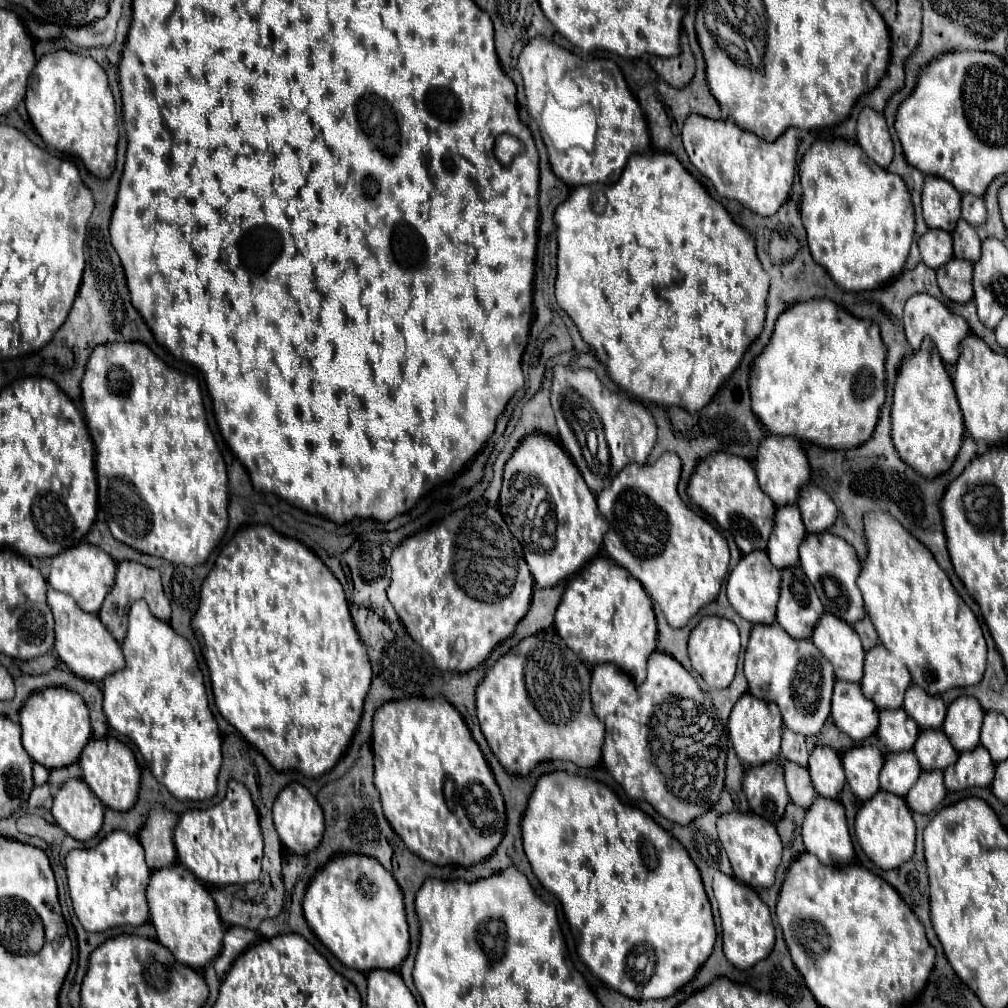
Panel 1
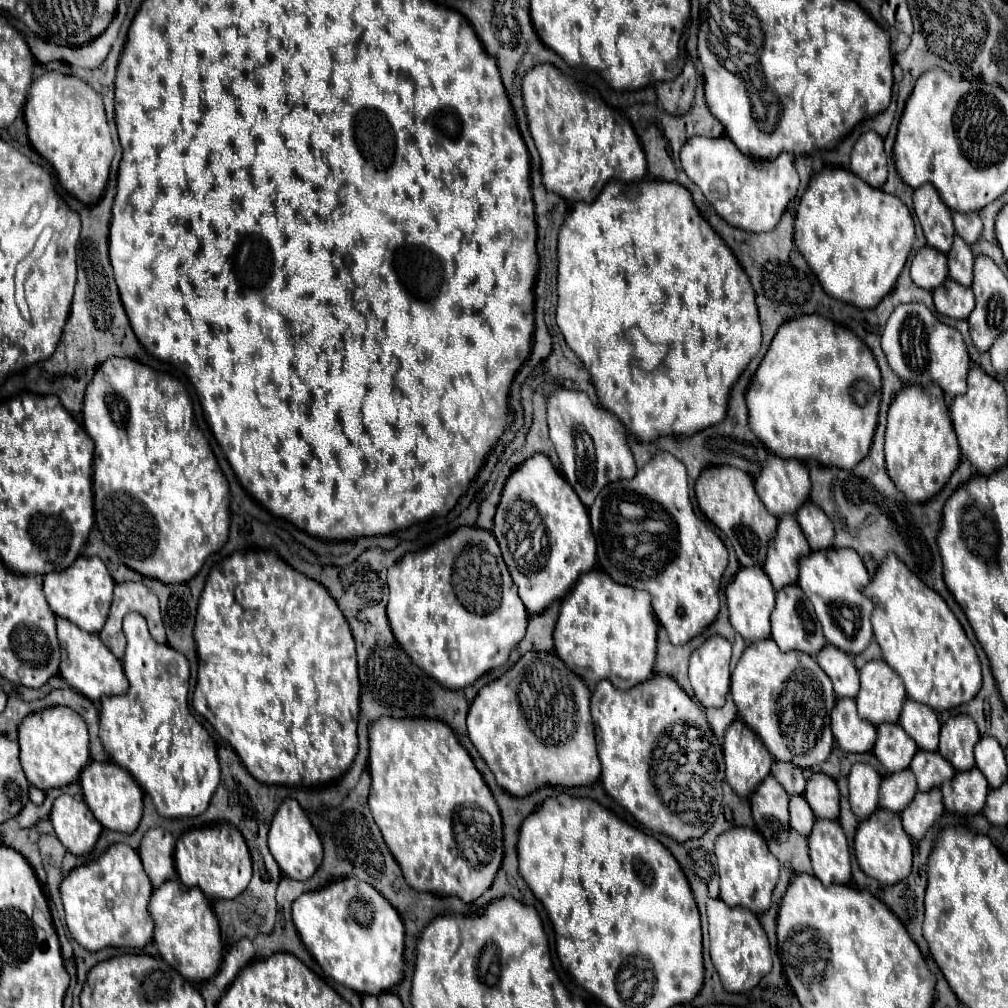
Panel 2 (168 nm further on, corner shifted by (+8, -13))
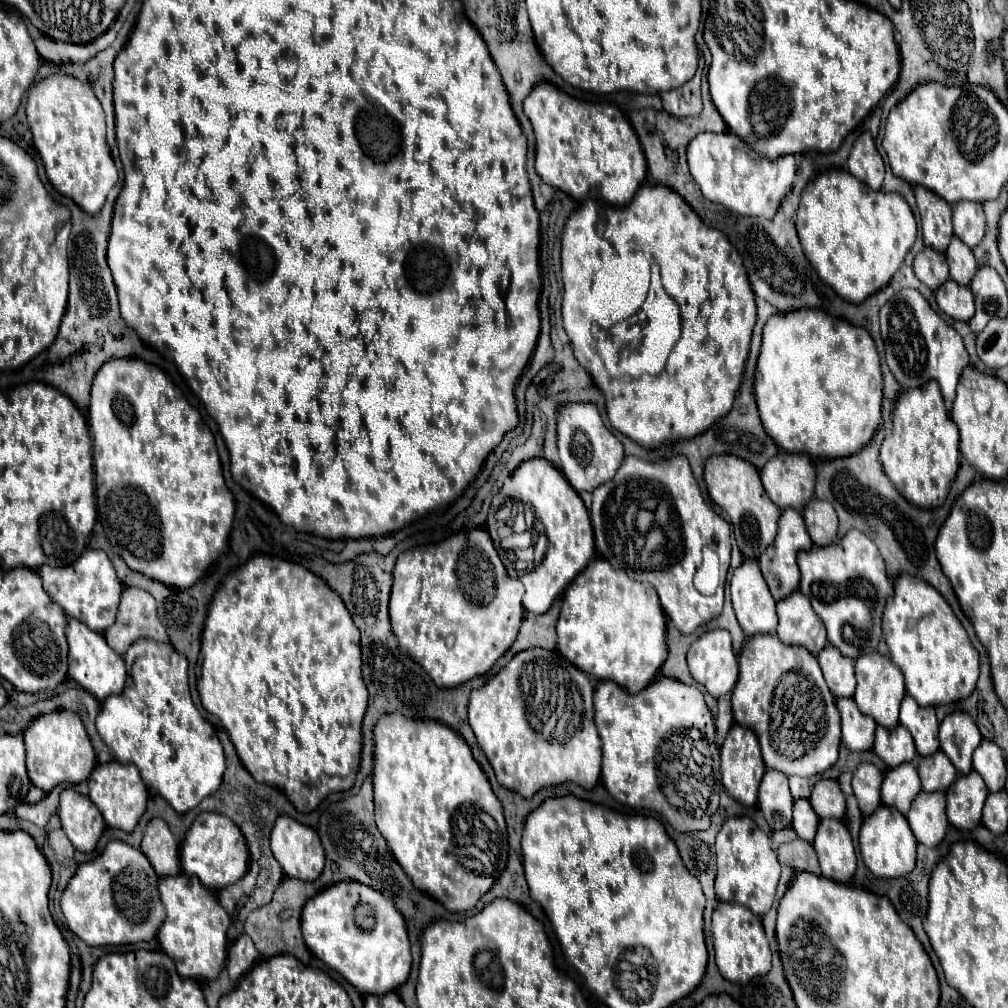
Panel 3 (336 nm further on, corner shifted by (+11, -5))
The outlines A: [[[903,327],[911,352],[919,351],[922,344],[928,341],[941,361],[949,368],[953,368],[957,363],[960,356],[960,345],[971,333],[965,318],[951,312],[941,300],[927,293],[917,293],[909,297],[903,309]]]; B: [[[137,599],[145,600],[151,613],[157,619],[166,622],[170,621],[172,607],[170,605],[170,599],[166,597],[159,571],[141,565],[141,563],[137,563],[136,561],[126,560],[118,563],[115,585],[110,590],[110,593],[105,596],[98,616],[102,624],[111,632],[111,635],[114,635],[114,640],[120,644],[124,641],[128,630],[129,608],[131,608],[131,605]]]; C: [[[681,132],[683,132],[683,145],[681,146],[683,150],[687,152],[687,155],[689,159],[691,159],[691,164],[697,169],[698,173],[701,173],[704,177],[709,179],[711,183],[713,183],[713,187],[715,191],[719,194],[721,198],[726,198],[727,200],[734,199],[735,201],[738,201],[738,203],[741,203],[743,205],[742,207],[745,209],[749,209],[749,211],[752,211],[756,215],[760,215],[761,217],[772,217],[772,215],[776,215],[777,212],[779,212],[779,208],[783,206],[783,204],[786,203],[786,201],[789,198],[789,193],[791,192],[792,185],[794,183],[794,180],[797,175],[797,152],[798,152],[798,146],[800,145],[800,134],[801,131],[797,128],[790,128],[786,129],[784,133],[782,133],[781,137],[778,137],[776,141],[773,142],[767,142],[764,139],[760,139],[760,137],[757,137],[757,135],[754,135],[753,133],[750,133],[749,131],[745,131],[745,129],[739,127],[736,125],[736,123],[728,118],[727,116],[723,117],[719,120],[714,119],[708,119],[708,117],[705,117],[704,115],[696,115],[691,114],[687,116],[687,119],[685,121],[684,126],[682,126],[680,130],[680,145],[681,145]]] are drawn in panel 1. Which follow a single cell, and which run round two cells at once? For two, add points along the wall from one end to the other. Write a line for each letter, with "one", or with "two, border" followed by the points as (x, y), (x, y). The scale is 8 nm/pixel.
A: one
B: one
C: one

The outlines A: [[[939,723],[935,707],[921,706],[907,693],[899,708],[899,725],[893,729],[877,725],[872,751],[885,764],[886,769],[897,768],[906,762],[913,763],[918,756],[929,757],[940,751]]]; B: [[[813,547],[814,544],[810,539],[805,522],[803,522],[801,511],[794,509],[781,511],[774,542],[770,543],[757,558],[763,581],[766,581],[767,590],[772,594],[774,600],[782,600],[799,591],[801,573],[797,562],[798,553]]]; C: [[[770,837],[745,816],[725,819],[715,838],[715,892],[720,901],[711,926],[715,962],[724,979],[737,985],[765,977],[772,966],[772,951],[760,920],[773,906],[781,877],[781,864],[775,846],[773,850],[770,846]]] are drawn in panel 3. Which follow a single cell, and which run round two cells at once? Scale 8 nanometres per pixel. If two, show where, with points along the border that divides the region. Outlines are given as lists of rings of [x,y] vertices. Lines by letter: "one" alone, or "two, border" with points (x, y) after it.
A: two, border (899, 725), (901, 724), (909, 732), (915, 752), (918, 755)
B: one
C: two, border (720, 902), (737, 902), (745, 905), (759, 918)

